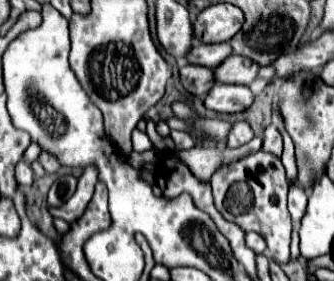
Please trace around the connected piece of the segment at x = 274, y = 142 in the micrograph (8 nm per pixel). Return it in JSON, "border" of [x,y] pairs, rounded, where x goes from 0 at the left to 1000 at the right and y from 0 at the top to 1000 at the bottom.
{"border":[[[805,445],[793,459],[793,488],[787,488],[787,537],[805,537],[805,544],[823,544],[829,559],[841,552],[847,537],[847,488],[835,473],[835,459],[823,445]]]}

